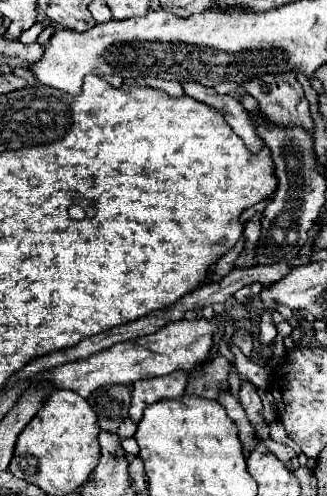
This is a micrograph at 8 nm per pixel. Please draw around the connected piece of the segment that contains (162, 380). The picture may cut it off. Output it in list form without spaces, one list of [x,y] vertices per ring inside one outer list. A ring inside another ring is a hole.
[[[177,371],[175,375],[163,375],[153,379],[143,379],[133,385],[133,399],[129,417],[139,423],[143,417],[143,409],[161,399],[179,399],[187,387],[187,373]]]

